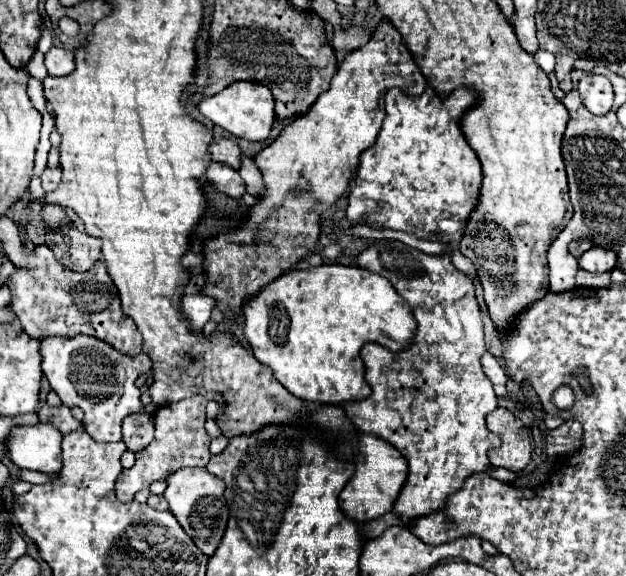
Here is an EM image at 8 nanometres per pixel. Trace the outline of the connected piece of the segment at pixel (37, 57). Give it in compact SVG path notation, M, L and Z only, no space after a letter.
M37 50L37 52L33 54L33 58L27 62L25 72L27 72L29 76L33 76L33 78L39 78L39 80L45 80L45 78L47 78L47 70L45 70L45 66L43 66L43 54L41 54L39 50Z

